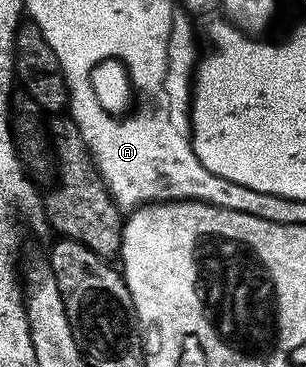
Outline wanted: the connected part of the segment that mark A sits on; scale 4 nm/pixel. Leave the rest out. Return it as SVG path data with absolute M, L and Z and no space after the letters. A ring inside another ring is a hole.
M114 57L111 59L103 59L98 61L95 65L95 69L90 73L91 77L91 85L93 86L90 91L87 91L87 83L85 81L79 81L79 83L75 83L75 79L71 79L68 77L69 73L63 73L63 77L65 78L65 84L69 86L69 101L67 104L67 114L70 119L75 121L75 125L79 129L79 133L83 133L83 141L87 141L87 149L93 155L93 164L97 166L98 173L103 177L103 181L109 187L109 192L111 193L111 197L115 202L117 202L117 206L122 209L132 209L134 207L140 207L143 203L171 203L174 199L198 199L199 201L203 201L204 203L213 203L216 207L226 207L227 209L235 209L236 211L241 211L243 209L247 209L247 213L251 213L252 215L258 215L259 209L255 209L255 205L251 205L249 203L249 197L251 197L252 190L251 189L238 189L238 187L229 186L229 184L225 184L221 178L211 177L211 174L204 174L203 169L205 168L203 165L199 165L199 161L189 150L189 146L191 146L191 135L190 133L183 133L179 127L165 127L163 123L148 123L147 115L145 111L139 110L134 113L134 115L125 115L124 118L117 117L120 116L120 111L125 111L129 107L129 102L133 99L133 91L135 92L135 84L133 80L130 78L130 68L126 66L124 62L121 61L120 58ZM110 115L114 116L113 118L113 127L107 123L107 117Z

